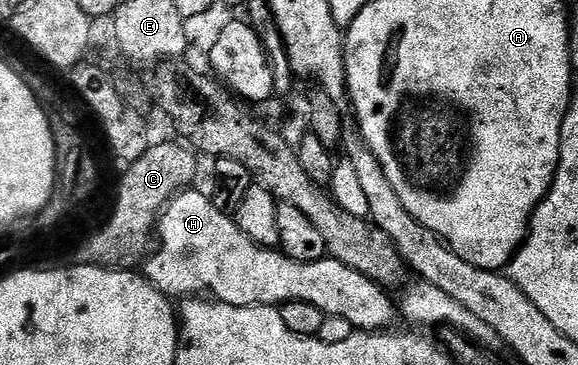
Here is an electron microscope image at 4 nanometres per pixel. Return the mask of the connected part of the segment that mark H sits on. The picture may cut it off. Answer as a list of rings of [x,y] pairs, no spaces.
[[[184,190],[172,198],[157,220],[157,247],[145,261],[145,275],[151,285],[161,290],[168,298],[191,298],[202,288],[208,288],[210,295],[220,304],[232,304],[242,308],[255,308],[259,304],[278,306],[291,300],[309,302],[326,316],[345,318],[352,329],[361,332],[382,332],[390,329],[397,316],[397,304],[390,300],[388,289],[382,284],[374,284],[365,274],[345,266],[341,262],[324,258],[317,262],[302,264],[289,258],[284,252],[273,248],[262,248],[254,244],[234,222],[228,213],[217,210],[206,191]]]

